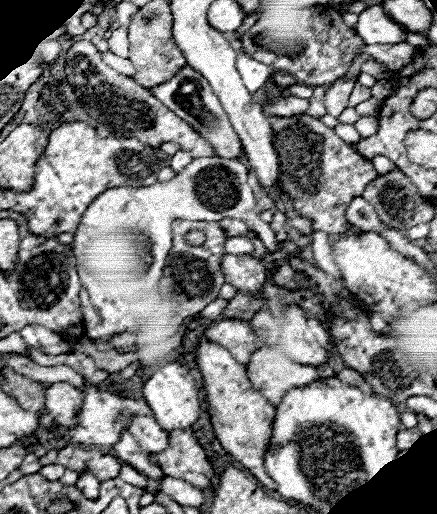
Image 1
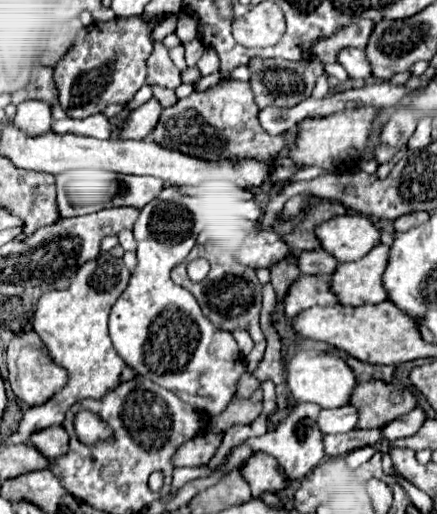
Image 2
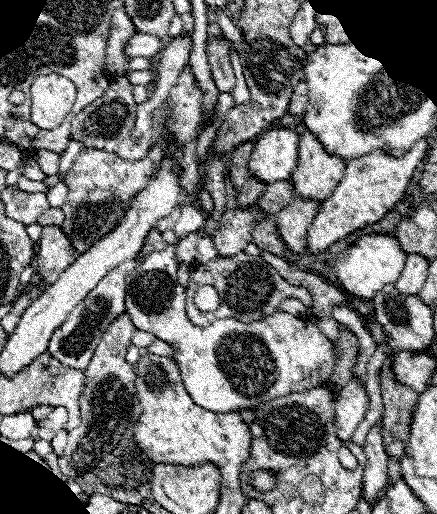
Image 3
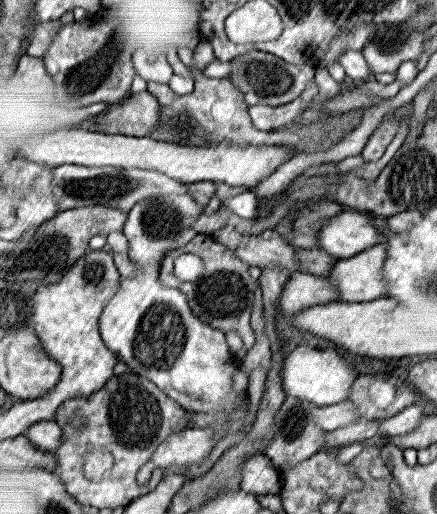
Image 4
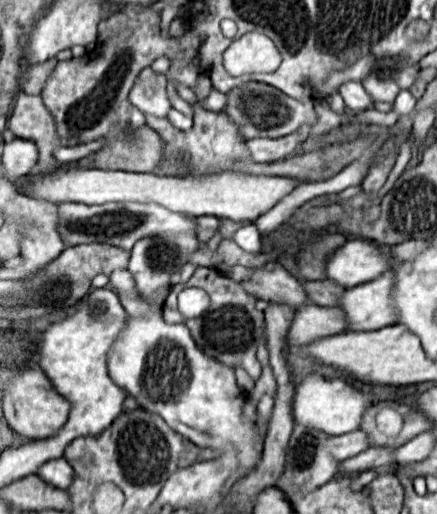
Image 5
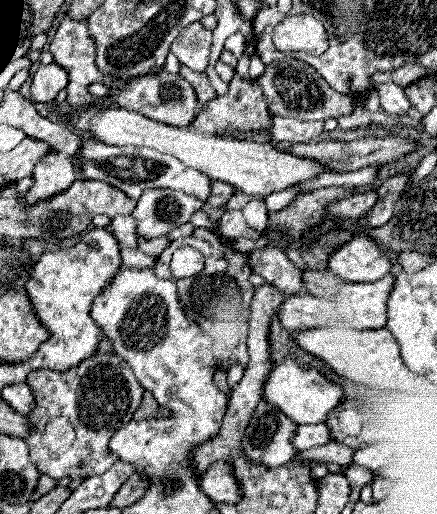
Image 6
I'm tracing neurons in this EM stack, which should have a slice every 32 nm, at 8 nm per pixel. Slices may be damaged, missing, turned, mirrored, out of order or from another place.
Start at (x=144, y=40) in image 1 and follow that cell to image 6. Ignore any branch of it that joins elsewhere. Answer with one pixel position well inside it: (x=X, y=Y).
(x=55, y=172)

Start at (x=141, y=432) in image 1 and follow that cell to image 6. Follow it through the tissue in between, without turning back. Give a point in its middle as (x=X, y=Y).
(x=306, y=437)

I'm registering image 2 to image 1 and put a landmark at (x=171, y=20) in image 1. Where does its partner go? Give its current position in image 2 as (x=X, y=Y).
(x=8, y=163)

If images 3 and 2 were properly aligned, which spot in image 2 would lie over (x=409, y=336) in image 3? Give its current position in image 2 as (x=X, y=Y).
(x=291, y=454)

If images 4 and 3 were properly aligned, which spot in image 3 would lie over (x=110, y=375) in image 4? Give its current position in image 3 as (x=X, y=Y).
(x=247, y=426)

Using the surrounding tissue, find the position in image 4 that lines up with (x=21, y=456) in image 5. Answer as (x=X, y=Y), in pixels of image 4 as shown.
(x=12, y=417)

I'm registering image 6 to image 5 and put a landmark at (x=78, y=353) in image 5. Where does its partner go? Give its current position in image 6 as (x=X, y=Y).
(x=63, y=285)

